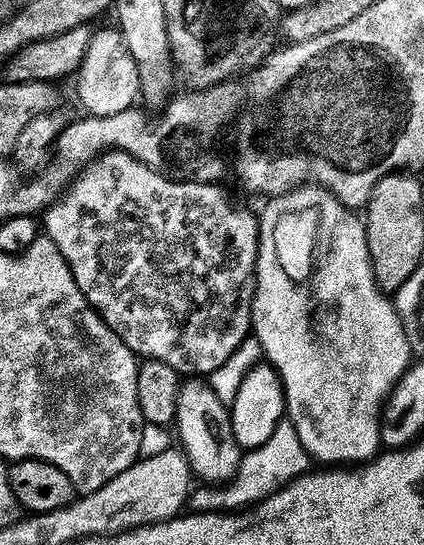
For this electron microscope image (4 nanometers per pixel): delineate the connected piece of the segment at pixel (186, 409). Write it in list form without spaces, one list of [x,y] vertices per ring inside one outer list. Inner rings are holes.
[[[187,379],[180,384],[173,429],[178,444],[191,462],[192,474],[200,482],[221,486],[234,478],[245,453],[234,438],[230,408],[217,399],[206,380]]]

